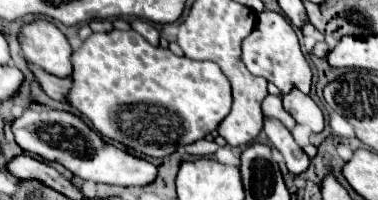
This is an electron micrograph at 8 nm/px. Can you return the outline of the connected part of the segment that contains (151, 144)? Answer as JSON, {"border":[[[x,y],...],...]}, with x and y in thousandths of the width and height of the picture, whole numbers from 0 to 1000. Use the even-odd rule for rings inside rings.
{"border":[[[296,145],[291,165],[243,165],[206,245],[196,245],[190,325],[196,425],[180,475],[185,525],[228,575],[238,625],[270,685],[307,695],[392,785],[439,785],[460,765],[466,735],[534,695],[608,565],[608,415],[566,315],[466,285],[450,245],[407,235],[354,155]]]}

